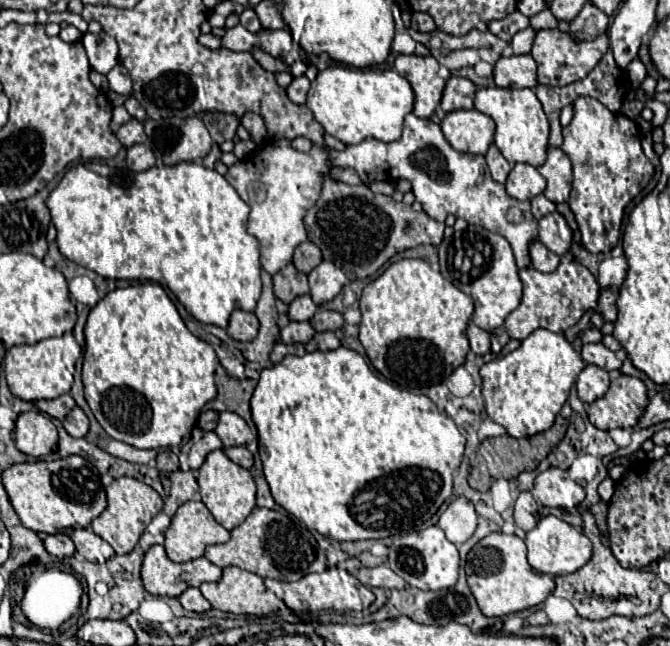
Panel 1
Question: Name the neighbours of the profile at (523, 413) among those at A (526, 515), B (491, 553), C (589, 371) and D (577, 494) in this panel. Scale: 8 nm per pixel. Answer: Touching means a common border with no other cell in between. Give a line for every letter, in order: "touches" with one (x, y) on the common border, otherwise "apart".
A: apart
B: apart
C: touches (578, 374)
D: apart

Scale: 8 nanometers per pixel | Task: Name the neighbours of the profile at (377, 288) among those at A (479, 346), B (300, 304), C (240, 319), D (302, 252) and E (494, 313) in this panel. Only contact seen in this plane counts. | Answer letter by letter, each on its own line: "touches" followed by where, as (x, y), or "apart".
A: touches (467, 335)
B: apart
C: apart
D: apart
E: touches (459, 290)

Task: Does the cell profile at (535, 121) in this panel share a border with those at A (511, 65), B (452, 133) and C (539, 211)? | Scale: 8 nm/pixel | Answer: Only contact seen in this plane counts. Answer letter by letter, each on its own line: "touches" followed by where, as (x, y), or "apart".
A: touches (512, 87)
B: touches (491, 118)
C: apart

